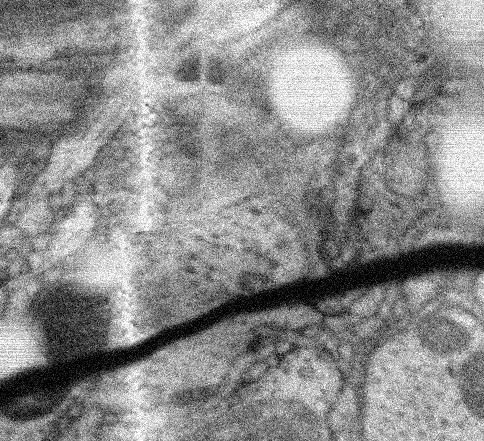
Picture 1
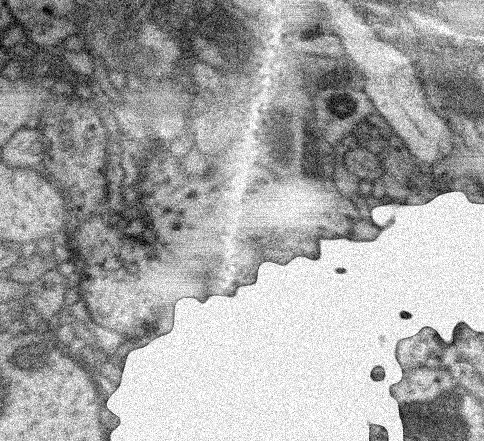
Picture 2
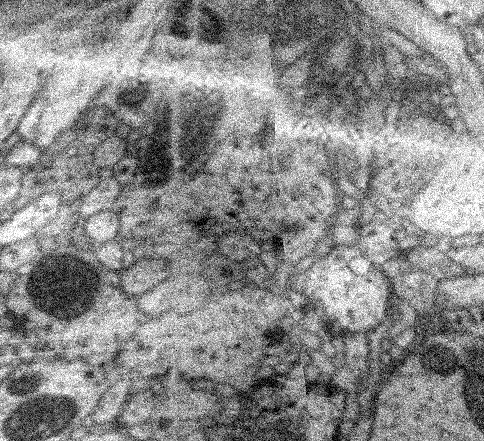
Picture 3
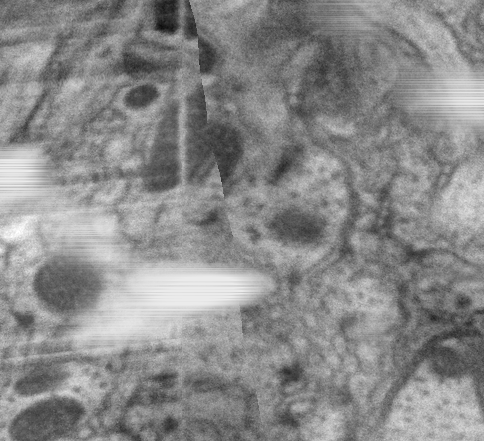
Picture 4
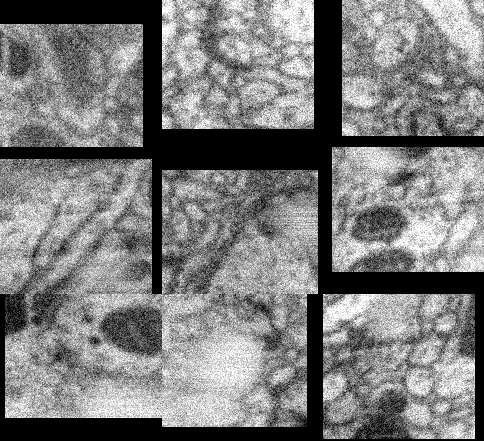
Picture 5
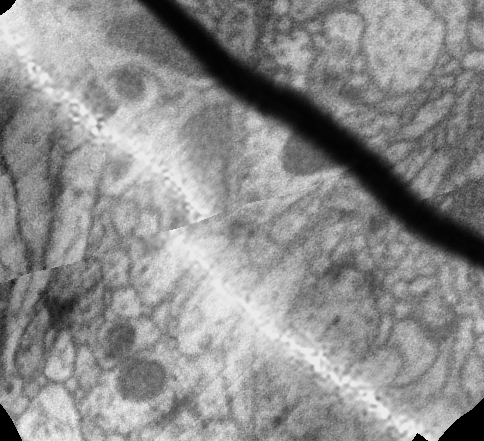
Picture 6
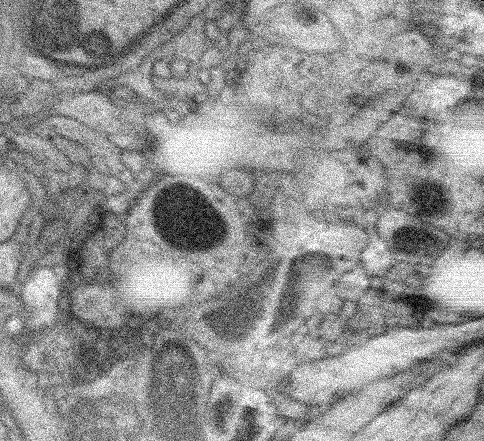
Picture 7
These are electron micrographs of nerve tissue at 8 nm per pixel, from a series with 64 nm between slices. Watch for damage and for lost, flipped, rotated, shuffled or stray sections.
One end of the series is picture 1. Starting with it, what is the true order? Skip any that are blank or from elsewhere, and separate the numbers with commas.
1, 2, 3, 4, 5, 6, 7

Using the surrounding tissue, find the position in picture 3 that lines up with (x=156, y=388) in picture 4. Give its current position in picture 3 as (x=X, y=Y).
(x=149, y=386)

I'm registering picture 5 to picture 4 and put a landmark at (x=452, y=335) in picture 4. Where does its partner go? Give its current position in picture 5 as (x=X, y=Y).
(x=281, y=193)

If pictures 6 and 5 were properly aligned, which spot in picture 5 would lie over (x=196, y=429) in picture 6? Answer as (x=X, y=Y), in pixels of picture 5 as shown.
(x=419, y=203)

